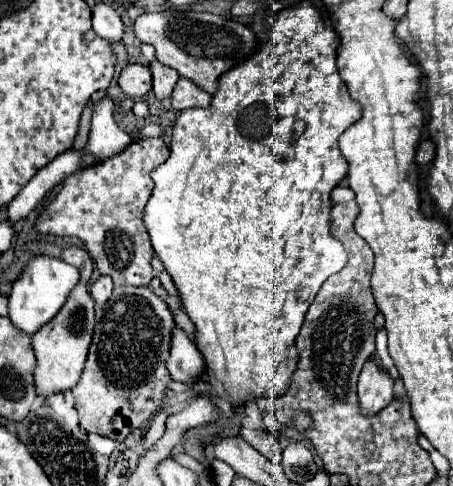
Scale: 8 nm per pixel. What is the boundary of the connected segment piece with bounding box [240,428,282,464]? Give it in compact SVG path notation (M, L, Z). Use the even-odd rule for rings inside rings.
M242 428L242 430L240 430L240 436L242 436L250 446L254 446L260 454L264 454L270 462L274 462L274 464L280 464L280 462L282 462L282 446L280 446L278 438L272 436L270 432L258 432L258 430Z

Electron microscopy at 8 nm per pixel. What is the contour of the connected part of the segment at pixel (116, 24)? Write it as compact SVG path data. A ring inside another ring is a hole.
M104 2L94 4L92 8L92 24L94 24L94 32L102 38L108 38L112 42L122 42L122 34L124 34L124 24L118 16L118 12Z

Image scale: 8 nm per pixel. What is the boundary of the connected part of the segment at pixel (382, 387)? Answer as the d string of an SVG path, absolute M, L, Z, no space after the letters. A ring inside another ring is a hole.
M370 358L360 374L358 380L358 402L360 402L360 414L378 414L394 400L394 382L390 374L382 372L376 362Z

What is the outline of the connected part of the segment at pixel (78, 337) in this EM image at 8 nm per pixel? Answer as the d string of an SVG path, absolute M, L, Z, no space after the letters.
M80 246L64 248L60 258L80 268L82 278L76 284L76 288L70 292L60 312L32 336L32 350L36 354L34 382L36 382L36 394L42 398L48 398L52 394L62 394L66 390L72 390L78 384L84 370L86 356L88 356L88 348L92 342L92 334L94 334L94 300L86 288L86 282L92 276L92 258Z

